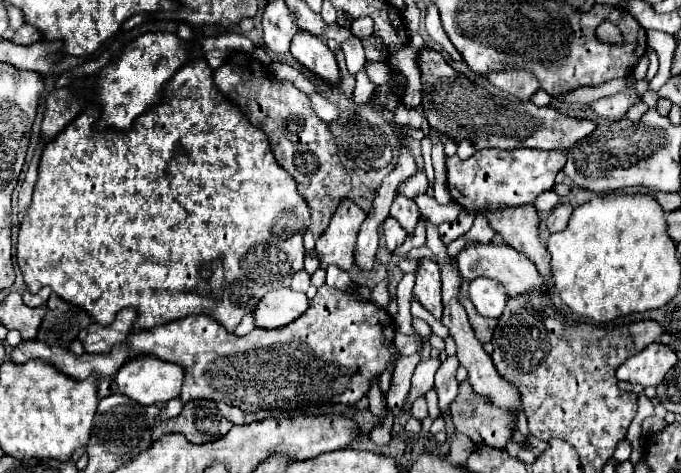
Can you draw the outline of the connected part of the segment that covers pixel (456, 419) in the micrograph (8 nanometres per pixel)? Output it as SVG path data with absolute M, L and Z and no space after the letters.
M469 381L459 385L459 395L451 403L451 419L459 433L465 433L479 445L505 449L511 441L513 419L509 411L493 407L471 389Z

